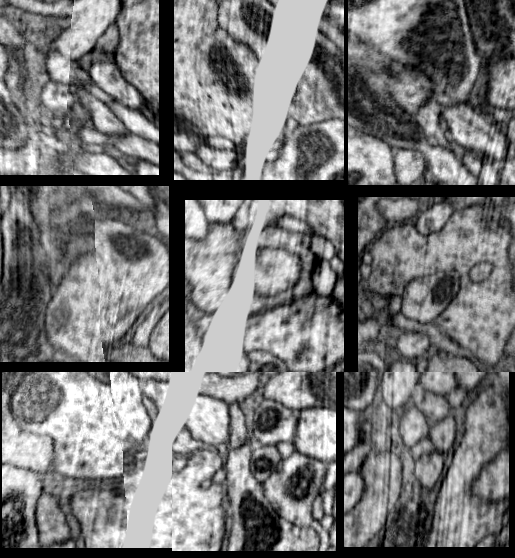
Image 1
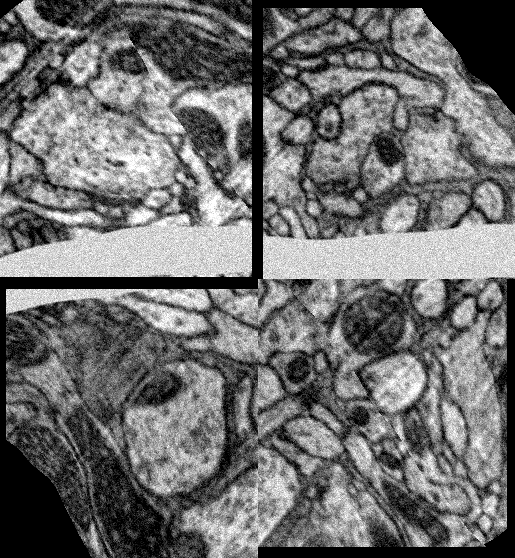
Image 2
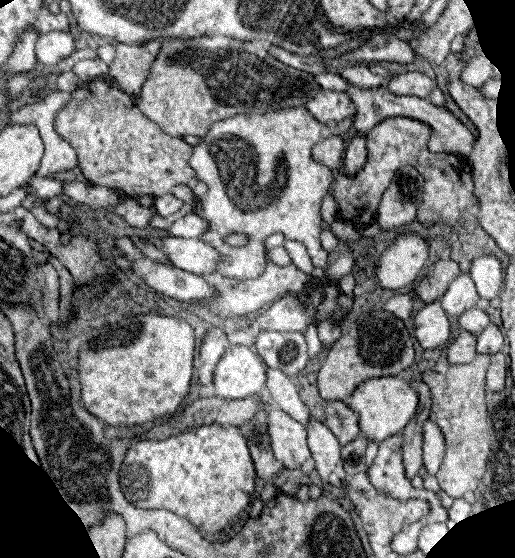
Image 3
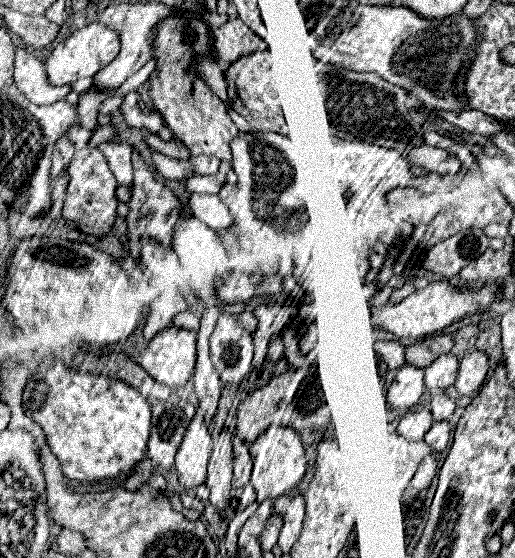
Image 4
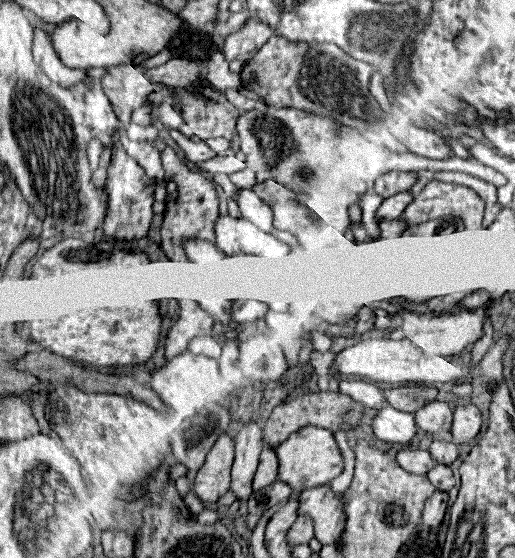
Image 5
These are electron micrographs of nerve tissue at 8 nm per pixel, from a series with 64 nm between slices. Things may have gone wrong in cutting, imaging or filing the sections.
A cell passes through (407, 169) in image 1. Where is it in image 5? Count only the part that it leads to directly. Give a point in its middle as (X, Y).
(423, 143)

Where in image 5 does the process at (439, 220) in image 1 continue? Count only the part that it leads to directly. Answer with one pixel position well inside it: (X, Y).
(392, 209)

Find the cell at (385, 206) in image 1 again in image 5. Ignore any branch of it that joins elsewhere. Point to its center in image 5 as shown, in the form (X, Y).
(393, 182)

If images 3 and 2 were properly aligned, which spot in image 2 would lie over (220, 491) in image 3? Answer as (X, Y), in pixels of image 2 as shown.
(260, 504)

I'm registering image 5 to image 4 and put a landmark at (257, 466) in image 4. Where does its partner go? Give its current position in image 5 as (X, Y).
(290, 461)

